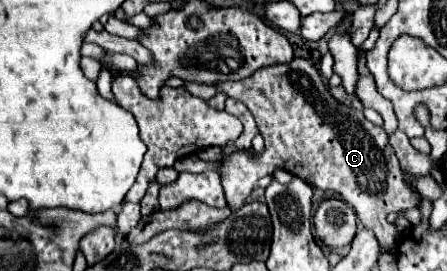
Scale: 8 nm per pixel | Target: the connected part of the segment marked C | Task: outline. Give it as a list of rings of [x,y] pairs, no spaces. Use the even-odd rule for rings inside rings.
[[[292,59],[284,65],[258,69],[258,73],[252,73],[242,81],[220,83],[220,89],[246,103],[264,137],[262,153],[250,155],[248,151],[242,151],[222,161],[220,177],[232,211],[244,205],[244,199],[252,193],[252,187],[260,177],[284,169],[322,191],[338,193],[354,207],[364,227],[376,233],[382,249],[396,243],[398,229],[386,221],[386,215],[412,209],[418,195],[404,183],[386,131],[370,123],[362,111],[338,103],[330,95],[320,71],[308,59]]]

